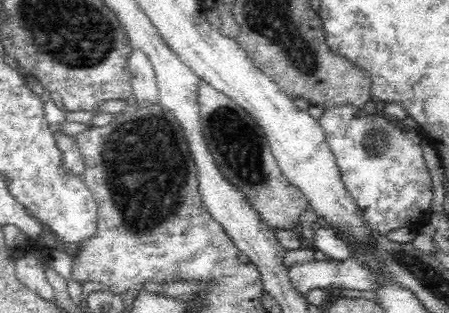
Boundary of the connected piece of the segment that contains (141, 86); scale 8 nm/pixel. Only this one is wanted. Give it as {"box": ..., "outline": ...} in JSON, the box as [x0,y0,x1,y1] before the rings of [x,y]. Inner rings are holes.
{"box":[128,47,158,107],"outline":[[[140,47],[132,48],[128,66],[133,79],[136,100],[133,103],[145,107],[158,101],[158,88],[152,61]]]}

